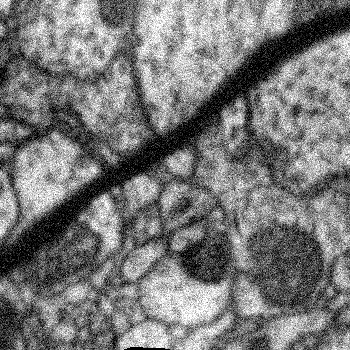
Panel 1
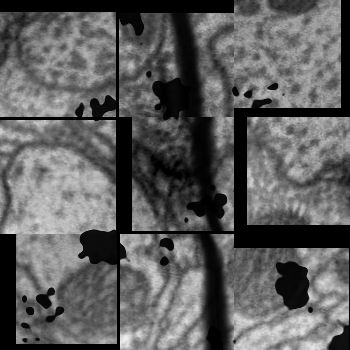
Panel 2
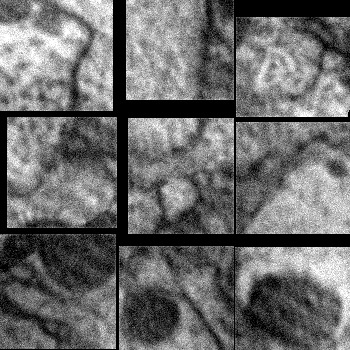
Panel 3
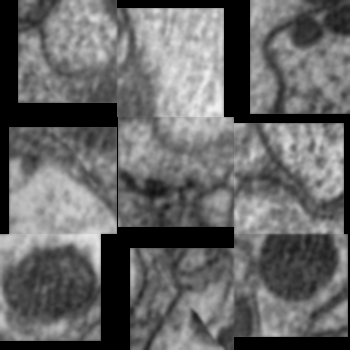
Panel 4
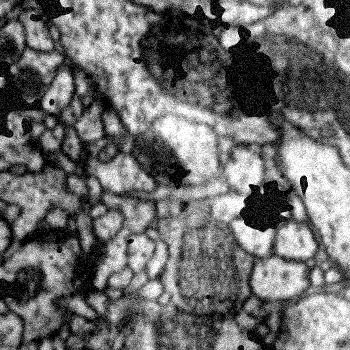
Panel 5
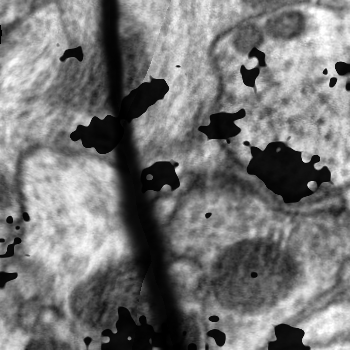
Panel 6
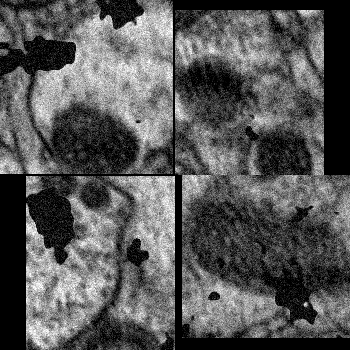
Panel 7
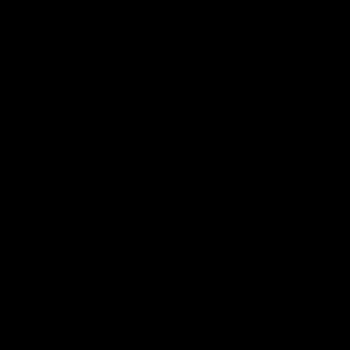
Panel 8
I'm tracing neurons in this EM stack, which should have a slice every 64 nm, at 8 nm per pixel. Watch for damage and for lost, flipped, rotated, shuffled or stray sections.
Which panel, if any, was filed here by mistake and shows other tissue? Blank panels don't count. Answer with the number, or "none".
5

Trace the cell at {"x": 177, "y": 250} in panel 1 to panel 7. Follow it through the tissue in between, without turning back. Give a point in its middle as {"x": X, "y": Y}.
{"x": 262, "y": 82}

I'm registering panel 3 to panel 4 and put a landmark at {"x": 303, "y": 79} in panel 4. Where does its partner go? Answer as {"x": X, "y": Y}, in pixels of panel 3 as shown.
{"x": 50, "y": 67}

